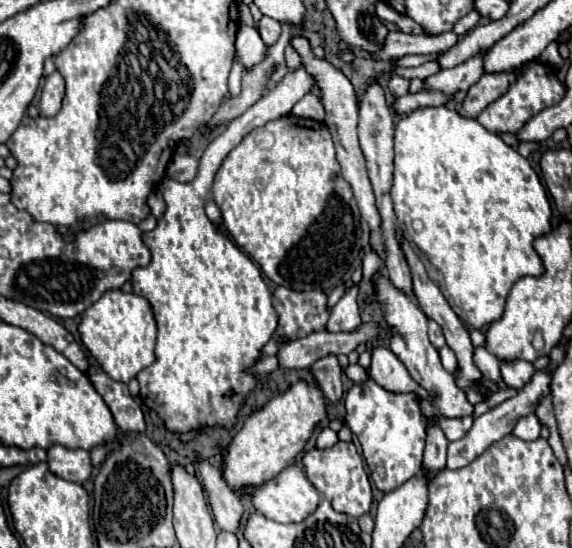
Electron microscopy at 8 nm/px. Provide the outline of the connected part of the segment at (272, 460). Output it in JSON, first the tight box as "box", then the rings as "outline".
{"box":[221,382,327,494],"outline":[[[297,382],[285,394],[269,400],[261,410],[253,412],[239,432],[227,444],[225,460],[221,462],[221,476],[225,484],[241,494],[247,488],[261,486],[277,476],[291,460],[303,452],[305,442],[313,434],[313,428],[327,416],[327,406],[321,388],[307,382]]]}

